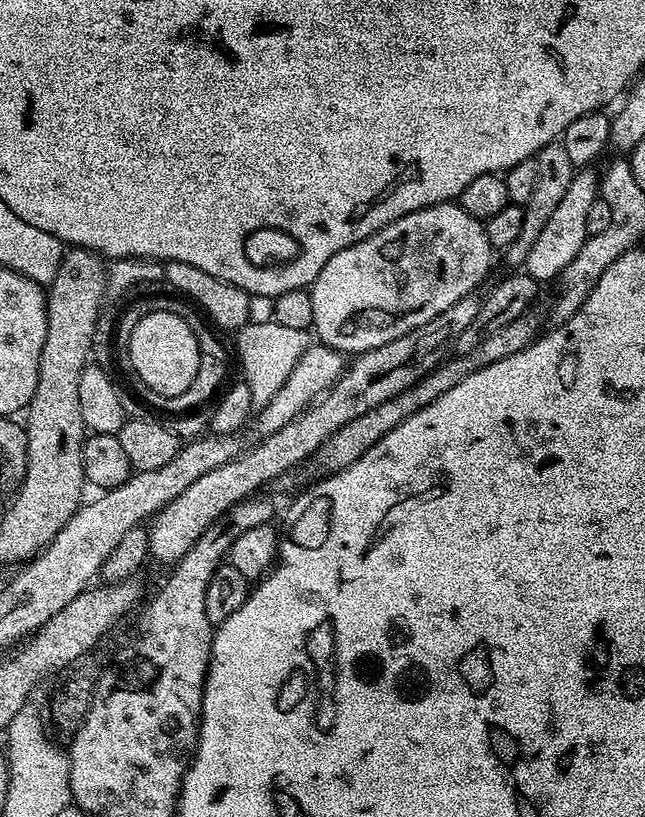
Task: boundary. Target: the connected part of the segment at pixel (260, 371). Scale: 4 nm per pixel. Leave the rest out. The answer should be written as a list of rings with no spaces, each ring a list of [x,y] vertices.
[[[271,318],[255,320],[242,325],[235,336],[236,356],[244,367],[242,383],[250,390],[253,409],[259,410],[266,402],[270,402],[270,398],[274,398],[274,394],[278,394],[278,390],[282,390],[282,382],[286,382],[286,378],[290,378],[290,370],[298,366],[298,358],[302,358],[308,349],[310,332],[278,326],[278,322]]]

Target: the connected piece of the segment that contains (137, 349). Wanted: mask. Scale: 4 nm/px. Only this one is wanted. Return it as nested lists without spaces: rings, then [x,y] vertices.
[[[154,312],[142,318],[134,326],[129,338],[130,362],[142,382],[154,390],[154,394],[177,396],[182,394],[194,381],[202,353],[194,331],[177,314]]]

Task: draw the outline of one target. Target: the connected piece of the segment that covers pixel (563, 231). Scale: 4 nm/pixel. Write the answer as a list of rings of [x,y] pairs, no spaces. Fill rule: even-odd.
[[[592,170],[577,171],[576,176],[566,186],[566,195],[562,202],[558,202],[554,214],[550,214],[550,219],[546,222],[546,227],[542,229],[542,234],[538,234],[538,239],[534,241],[534,246],[530,246],[530,254],[526,254],[526,262],[523,271],[535,278],[537,282],[544,280],[555,281],[570,262],[578,255],[578,250],[588,241],[589,235],[586,230],[586,217],[590,206],[598,199],[598,176]]]

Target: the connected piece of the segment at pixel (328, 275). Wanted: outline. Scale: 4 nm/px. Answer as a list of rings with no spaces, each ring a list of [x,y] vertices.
[[[459,203],[435,204],[406,214],[393,224],[387,224],[381,232],[334,254],[334,258],[322,266],[318,278],[310,285],[315,339],[345,354],[386,346],[386,342],[394,342],[394,338],[402,338],[402,334],[426,326],[426,322],[438,318],[442,310],[450,310],[458,298],[476,292],[492,268],[492,256],[494,250],[486,238],[484,224],[470,218]]]

